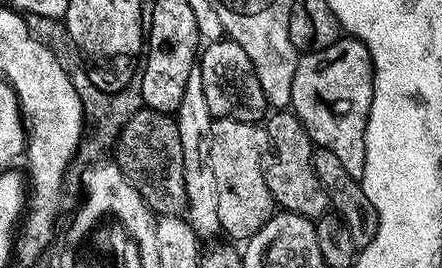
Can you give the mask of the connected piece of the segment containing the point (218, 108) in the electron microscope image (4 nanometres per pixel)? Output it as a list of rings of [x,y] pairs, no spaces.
[[[223,38],[209,41],[199,55],[198,71],[204,83],[206,105],[215,119],[259,123],[267,115],[268,105],[263,87],[256,77],[251,59],[235,40]]]

